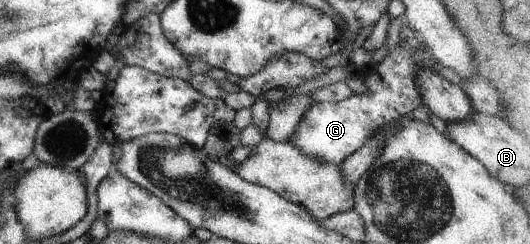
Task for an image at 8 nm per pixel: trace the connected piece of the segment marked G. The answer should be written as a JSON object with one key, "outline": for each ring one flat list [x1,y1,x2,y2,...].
{"outline":[[404,25,394,51,388,53,373,67,363,66,364,73,368,69,368,77,362,78,366,81,367,92,360,95,353,94,340,101,312,102,287,141,308,156,324,159,326,163,341,165,350,155,362,148,366,139,375,135,376,129,390,126,392,122,410,116,414,109,423,106,422,95,418,93,416,87,416,75,422,69,436,69,437,65,437,60,430,54,420,33]]}

